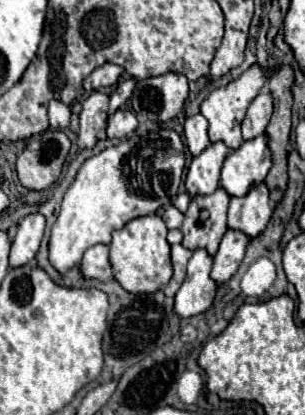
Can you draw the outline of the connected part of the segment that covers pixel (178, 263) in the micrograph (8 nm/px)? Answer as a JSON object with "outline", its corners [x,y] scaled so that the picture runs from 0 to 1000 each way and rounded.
{"outline":[[[567,588],[561,593],[561,631],[567,631],[567,670],[554,675],[554,684],[534,694],[541,713],[567,713],[587,689],[600,684],[600,670],[607,670],[607,646],[613,646],[613,631],[626,622],[626,602],[613,602],[607,593],[593,588]]]}

